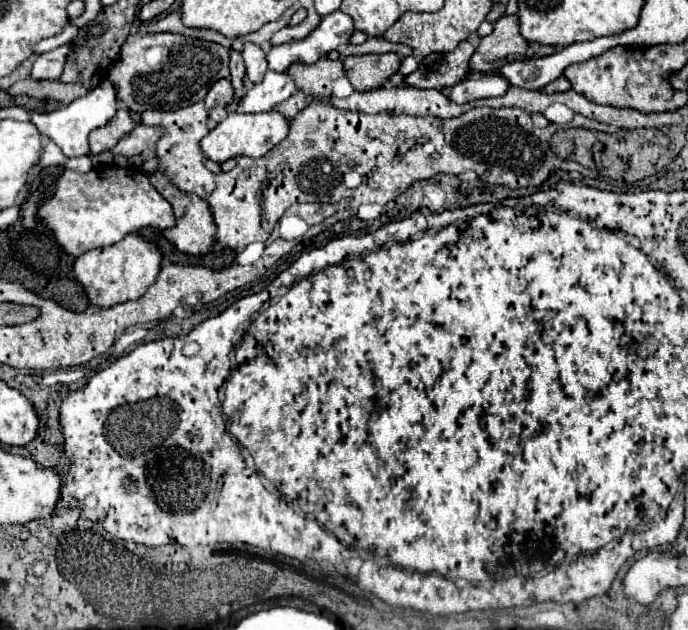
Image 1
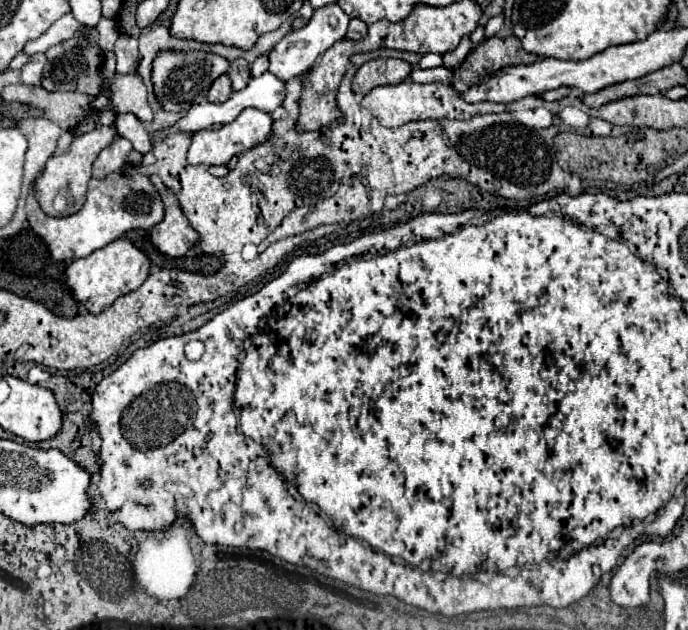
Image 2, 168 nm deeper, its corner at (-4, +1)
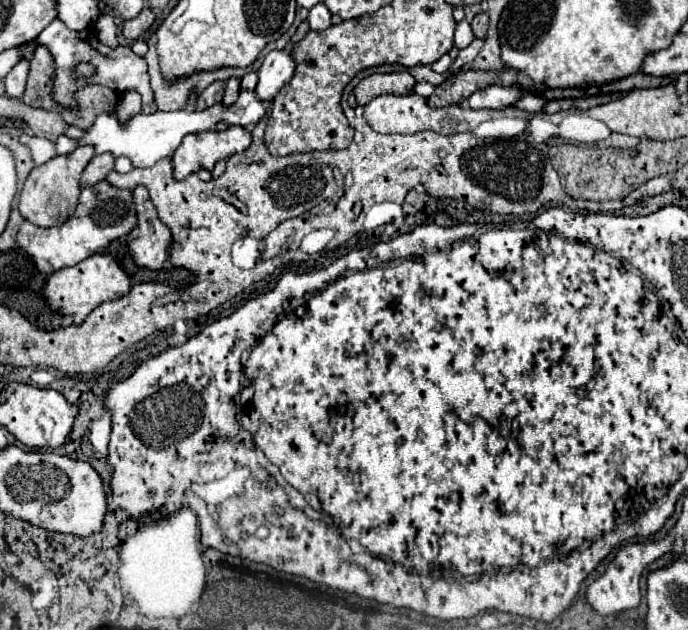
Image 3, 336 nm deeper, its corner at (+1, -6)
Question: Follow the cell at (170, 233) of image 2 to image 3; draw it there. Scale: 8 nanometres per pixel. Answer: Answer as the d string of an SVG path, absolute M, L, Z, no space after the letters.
M145 185L133 189L139 221L137 227L129 233L127 245L137 265L147 269L161 269L163 263L169 259L173 237L167 225L163 225L157 217L157 211L151 203L149 191Z

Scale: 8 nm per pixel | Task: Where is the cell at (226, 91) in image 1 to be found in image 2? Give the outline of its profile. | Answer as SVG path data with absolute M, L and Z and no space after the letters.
M222 74L220 78L216 78L216 82L210 86L208 90L208 102L224 102L232 96L232 84L230 78L226 74Z

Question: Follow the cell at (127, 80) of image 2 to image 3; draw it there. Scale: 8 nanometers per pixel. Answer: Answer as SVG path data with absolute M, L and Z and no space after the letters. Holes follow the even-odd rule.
M55 19L47 29L41 31L41 35L37 37L37 43L45 45L57 65L55 71L55 85L53 85L53 97L55 101L73 107L73 93L75 89L79 89L79 85L89 85L89 83L97 83L97 85L109 85L115 93L125 93L125 91L137 91L141 95L141 111L143 113L155 113L157 105L153 99L153 93L149 89L149 75L147 75L147 63L143 57L137 57L129 47L117 47L117 49L109 49L105 45L99 43L95 29L85 29L85 31L71 31L63 25L63 21ZM79 63L91 63L95 67L93 75L79 75L75 69Z

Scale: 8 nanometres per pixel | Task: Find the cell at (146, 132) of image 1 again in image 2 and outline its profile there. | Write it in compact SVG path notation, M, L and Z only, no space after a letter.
M118 138L116 142L112 142L96 158L94 168L92 168L92 176L94 178L104 178L104 176L120 170L126 164L126 156L128 156L130 150L132 150L132 144L126 138Z

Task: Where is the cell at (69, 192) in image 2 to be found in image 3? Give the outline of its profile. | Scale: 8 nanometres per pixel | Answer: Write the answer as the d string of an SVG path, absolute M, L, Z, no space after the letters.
M79 145L75 151L67 155L55 155L51 161L35 167L29 173L21 191L21 199L19 199L21 215L37 227L55 227L65 223L79 205L81 175L93 157L95 157L93 145Z

